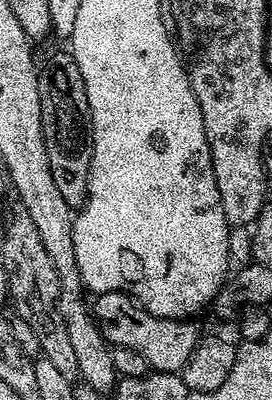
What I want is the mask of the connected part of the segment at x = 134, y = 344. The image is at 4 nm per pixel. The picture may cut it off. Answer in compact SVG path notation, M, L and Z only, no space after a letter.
M100 292L95 300L98 301L92 304L92 315L110 345L134 350L144 358L150 370L181 373L200 339L200 331L198 332L193 319L169 320L153 316L125 292Z

